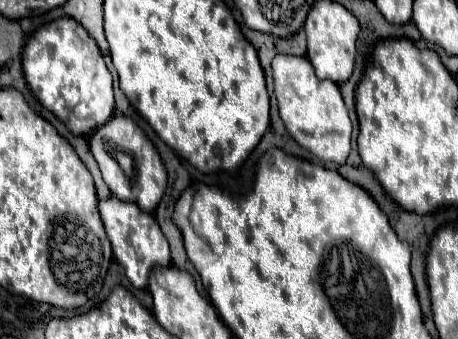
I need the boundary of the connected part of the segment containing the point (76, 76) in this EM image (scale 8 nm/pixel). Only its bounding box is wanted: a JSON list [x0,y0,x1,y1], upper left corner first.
[23,16,113,136]

